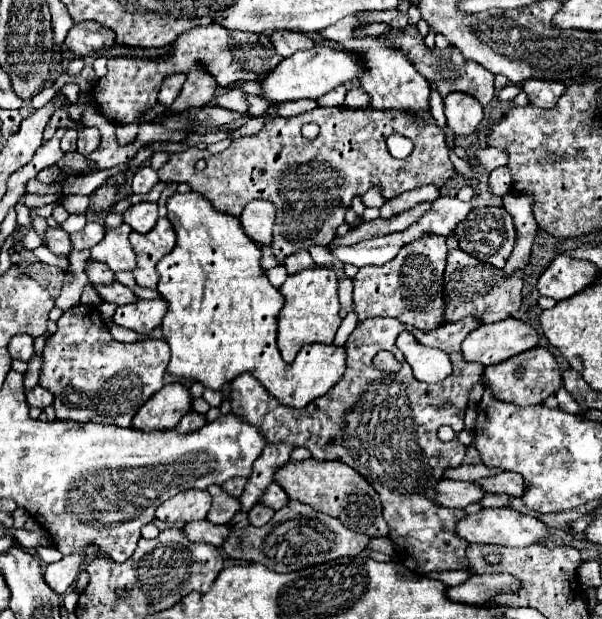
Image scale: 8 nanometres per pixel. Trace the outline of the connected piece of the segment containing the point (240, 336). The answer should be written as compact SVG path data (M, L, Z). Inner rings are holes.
M196 192L174 194L168 200L168 220L174 224L178 242L156 266L160 274L158 292L168 304L168 312L162 320L162 334L172 348L168 372L172 376L200 382L216 392L224 392L236 376L254 372L252 376L278 402L290 408L304 408L312 400L324 396L346 370L346 350L344 346L336 347L334 344L306 345L299 352L299 362L288 364L282 360L276 346L276 322L278 312L284 306L284 296L268 282L266 272L260 268L260 248L256 242L246 238L240 220L216 212L212 204Z

